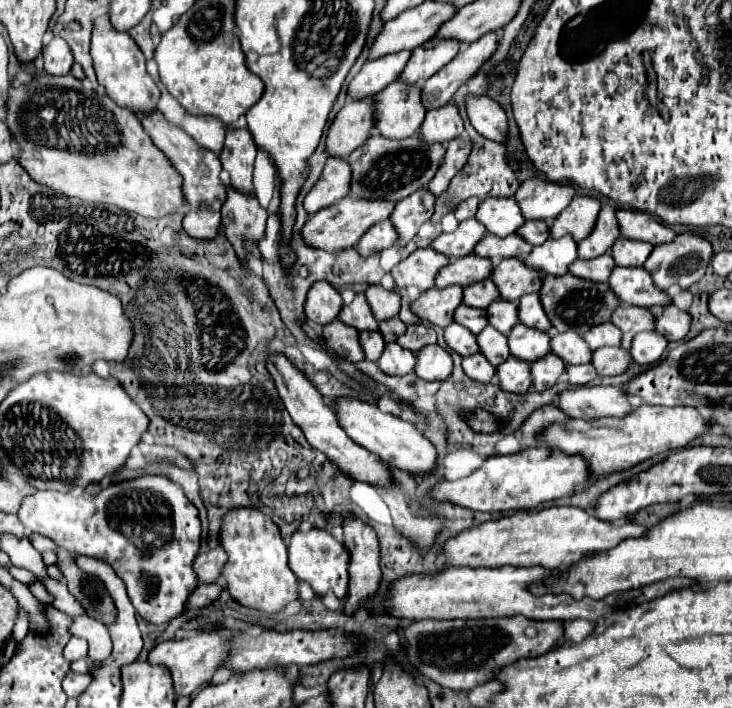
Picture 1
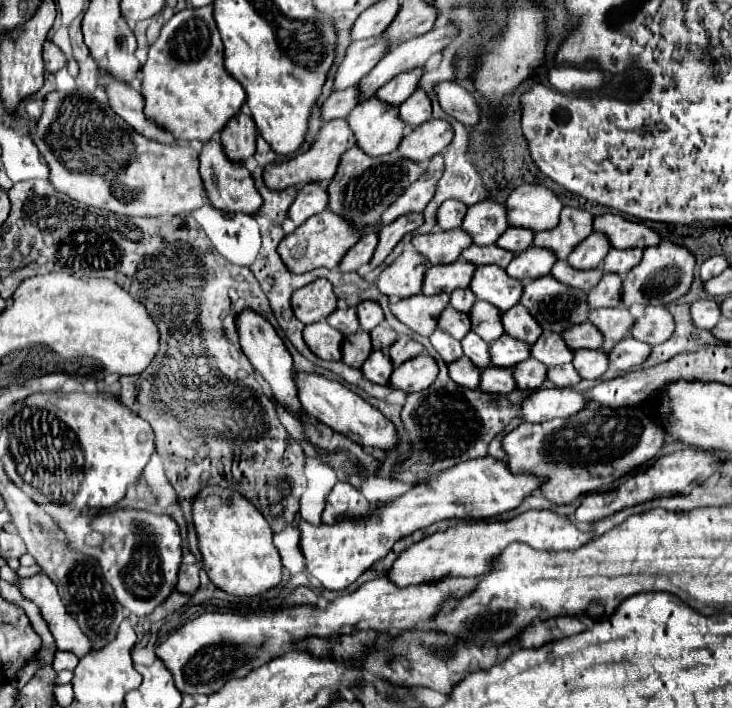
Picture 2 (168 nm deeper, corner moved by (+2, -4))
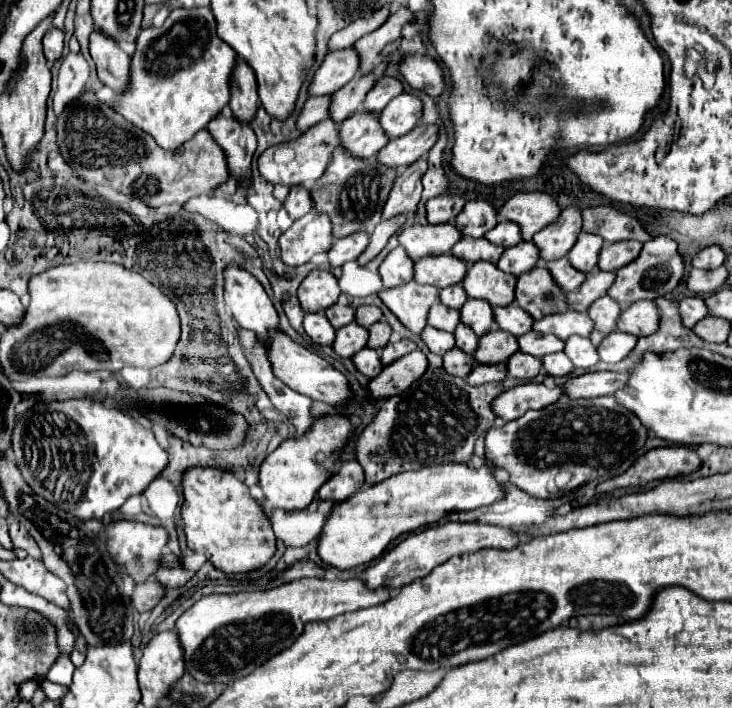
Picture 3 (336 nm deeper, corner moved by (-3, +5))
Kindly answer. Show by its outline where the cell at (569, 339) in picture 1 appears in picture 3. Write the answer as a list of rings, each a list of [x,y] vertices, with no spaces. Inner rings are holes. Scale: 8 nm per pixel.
[[[528,332],[524,336],[518,338],[518,346],[522,352],[526,354],[532,354],[536,358],[542,358],[546,354],[552,354],[552,352],[560,352],[564,350],[564,342],[552,334],[540,334],[540,332]]]

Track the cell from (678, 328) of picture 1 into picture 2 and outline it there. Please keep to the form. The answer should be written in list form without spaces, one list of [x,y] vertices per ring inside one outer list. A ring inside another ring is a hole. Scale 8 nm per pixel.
[[[649,305],[645,315],[635,321],[631,327],[631,335],[647,345],[661,345],[675,333],[675,321],[667,307],[663,305]]]

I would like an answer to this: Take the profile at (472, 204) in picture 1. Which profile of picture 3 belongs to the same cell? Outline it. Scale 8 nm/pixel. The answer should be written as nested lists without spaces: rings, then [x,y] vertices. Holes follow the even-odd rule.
[[[442,194],[426,202],[426,220],[430,224],[444,224],[454,220],[454,216],[464,208],[464,200],[460,196]]]

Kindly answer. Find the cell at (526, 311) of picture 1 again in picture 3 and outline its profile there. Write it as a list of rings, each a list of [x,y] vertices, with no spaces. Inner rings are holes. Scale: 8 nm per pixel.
[[[510,304],[504,308],[494,308],[494,322],[498,328],[502,328],[514,336],[522,336],[532,330],[534,320],[532,320],[532,316],[528,316],[528,312],[524,312],[516,304]]]

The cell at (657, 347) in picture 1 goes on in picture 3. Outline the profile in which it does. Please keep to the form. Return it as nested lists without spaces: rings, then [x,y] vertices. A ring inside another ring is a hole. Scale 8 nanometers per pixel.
[[[616,330],[616,332],[610,332],[608,336],[604,336],[604,340],[600,342],[600,346],[596,350],[598,350],[598,356],[602,362],[616,364],[630,354],[630,350],[636,346],[636,340],[638,340],[636,336]]]

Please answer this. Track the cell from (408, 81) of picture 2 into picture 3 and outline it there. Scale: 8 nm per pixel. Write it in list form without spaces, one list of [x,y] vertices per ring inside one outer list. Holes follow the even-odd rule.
[[[382,76],[376,80],[376,84],[370,88],[370,92],[364,98],[364,112],[378,114],[392,98],[402,94],[402,84],[396,78]]]

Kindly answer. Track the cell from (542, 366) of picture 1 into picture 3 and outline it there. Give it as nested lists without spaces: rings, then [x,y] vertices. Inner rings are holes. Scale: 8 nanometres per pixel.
[[[514,352],[508,362],[506,362],[506,370],[512,378],[518,378],[518,380],[530,380],[534,376],[538,376],[542,368],[542,362],[534,356],[528,356],[524,352]]]

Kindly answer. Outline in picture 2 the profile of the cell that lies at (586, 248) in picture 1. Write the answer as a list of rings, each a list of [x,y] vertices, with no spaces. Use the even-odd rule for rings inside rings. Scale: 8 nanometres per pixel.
[[[591,233],[587,239],[583,239],[573,253],[567,257],[569,265],[575,269],[595,269],[603,263],[603,257],[609,253],[611,243],[603,233]]]

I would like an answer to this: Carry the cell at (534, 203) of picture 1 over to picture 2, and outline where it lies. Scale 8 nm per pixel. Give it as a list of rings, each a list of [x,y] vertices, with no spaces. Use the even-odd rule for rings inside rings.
[[[521,185],[509,195],[505,207],[509,225],[545,231],[559,223],[563,203],[551,189],[543,185]]]

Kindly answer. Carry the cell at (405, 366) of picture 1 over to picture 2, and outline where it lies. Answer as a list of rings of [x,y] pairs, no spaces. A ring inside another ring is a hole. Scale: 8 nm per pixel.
[[[373,351],[373,353],[369,355],[369,359],[365,361],[365,365],[361,367],[363,375],[365,375],[369,381],[379,383],[379,385],[389,383],[393,369],[395,369],[395,367],[393,367],[391,357],[389,357],[387,353],[383,353],[383,351]]]

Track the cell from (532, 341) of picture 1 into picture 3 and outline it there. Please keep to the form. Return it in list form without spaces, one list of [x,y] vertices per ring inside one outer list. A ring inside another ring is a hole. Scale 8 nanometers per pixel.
[[[492,328],[480,338],[478,348],[474,352],[474,360],[480,364],[498,364],[498,362],[506,362],[508,356],[512,356],[516,350],[518,350],[518,342],[512,334],[500,328]]]

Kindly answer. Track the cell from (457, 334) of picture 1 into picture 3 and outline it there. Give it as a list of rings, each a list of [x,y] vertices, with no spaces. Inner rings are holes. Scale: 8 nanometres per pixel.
[[[426,326],[420,336],[422,336],[424,344],[430,348],[430,352],[434,352],[438,356],[444,356],[444,352],[448,352],[450,348],[454,348],[454,336],[450,332]]]

